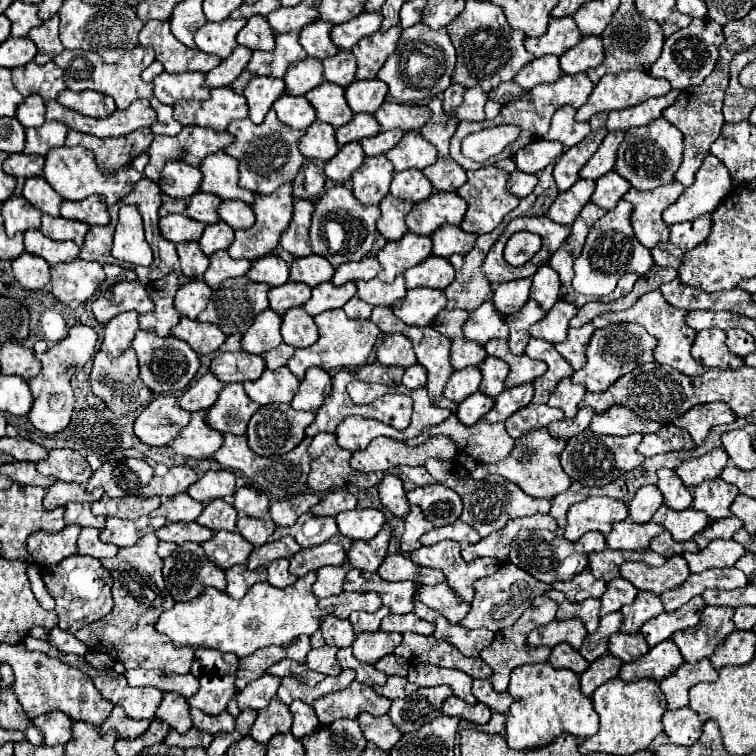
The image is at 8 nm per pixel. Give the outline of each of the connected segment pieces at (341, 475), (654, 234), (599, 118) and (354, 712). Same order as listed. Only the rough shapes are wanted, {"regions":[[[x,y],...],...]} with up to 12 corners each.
{"regions":[[[316,434],[308,448],[308,486],[316,492],[378,484],[350,468],[336,434]],[[670,182],[654,190],[624,194],[634,206],[636,238],[652,248],[668,240],[660,214],[678,200],[684,186]],[[606,112],[590,118],[592,132],[568,148],[554,166],[558,190],[568,190],[580,168],[598,150],[606,130]],[[354,680],[340,692],[316,700],[322,724],[356,718],[384,716],[390,700]]]}

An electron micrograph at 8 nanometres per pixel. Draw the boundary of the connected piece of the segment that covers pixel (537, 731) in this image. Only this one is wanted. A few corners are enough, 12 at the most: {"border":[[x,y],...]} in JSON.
{"border":[[526,664],[512,670],[506,742],[548,746],[588,738],[598,714],[578,674]]}

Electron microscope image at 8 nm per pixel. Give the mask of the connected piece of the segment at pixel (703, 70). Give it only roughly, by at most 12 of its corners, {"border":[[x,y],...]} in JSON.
{"border":[[710,18],[666,38],[654,78],[674,90],[714,70],[724,32]]}

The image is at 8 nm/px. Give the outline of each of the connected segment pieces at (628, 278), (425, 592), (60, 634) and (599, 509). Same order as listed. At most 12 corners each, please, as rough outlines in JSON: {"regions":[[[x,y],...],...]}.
{"regions":[[[624,274],[614,294],[602,298],[604,302],[618,300],[632,290],[638,280],[636,274]],[[448,584],[420,586],[416,600],[458,624],[470,610]],[[58,626],[44,640],[64,654],[84,656],[88,652],[74,634]],[[590,498],[568,510],[564,538],[580,540],[626,520],[620,500]]]}

